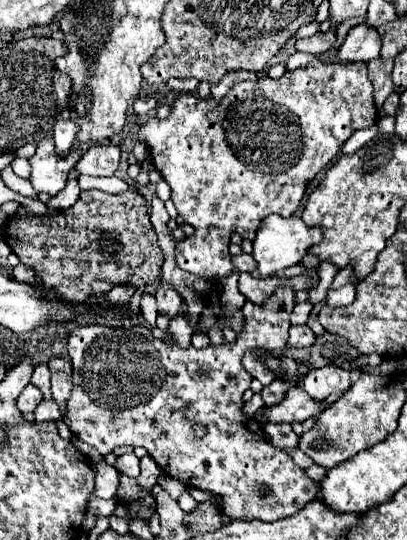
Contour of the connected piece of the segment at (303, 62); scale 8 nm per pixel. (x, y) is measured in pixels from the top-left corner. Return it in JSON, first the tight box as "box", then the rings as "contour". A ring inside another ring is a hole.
{"box":[287,53,319,71],"contour":[[[295,53],[287,61],[287,69],[291,71],[291,69],[297,69],[297,67],[307,67],[307,65],[311,65],[315,61],[319,61],[317,55],[311,55],[311,53]]]}

